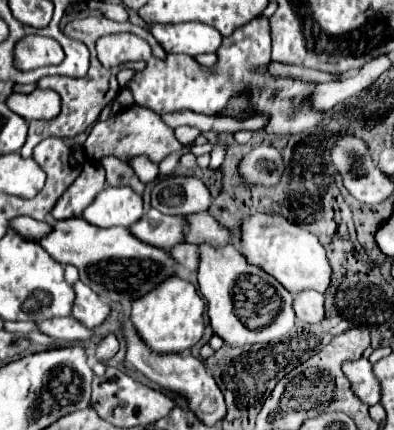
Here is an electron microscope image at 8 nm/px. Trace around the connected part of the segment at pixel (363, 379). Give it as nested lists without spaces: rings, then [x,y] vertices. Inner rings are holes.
[[[358,358],[354,362],[344,362],[342,370],[346,374],[346,378],[350,378],[354,396],[358,396],[360,402],[366,402],[368,406],[378,402],[378,382],[372,376],[372,364],[366,358]]]

